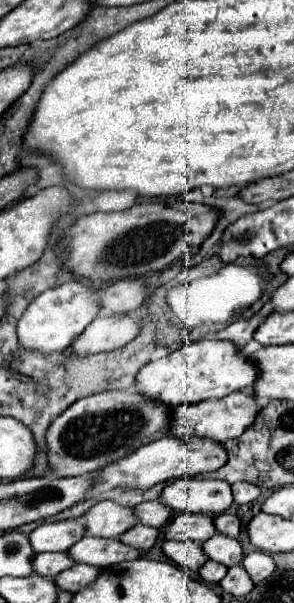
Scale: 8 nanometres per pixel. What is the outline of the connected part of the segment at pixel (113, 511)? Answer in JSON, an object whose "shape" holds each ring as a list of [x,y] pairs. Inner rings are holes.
{"shape":[[[110,500],[94,504],[82,516],[82,520],[86,526],[86,536],[98,536],[98,538],[116,538],[136,524],[132,508],[120,506]]]}

